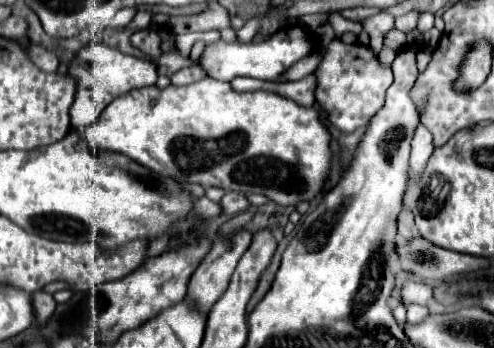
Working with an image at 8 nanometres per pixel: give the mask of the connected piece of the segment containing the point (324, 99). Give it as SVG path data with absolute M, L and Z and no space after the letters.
M334 38L324 48L322 62L312 74L316 76L316 104L326 112L328 124L344 134L352 134L368 124L382 108L386 90L392 84L392 70L378 60L372 46L344 44L340 38Z

